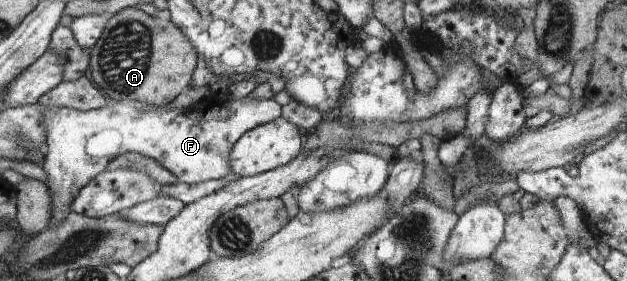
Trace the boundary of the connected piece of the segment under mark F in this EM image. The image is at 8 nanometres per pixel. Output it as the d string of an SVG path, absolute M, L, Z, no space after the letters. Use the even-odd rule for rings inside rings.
M216 93L185 110L167 108L140 112L131 102L120 101L109 101L100 109L90 111L43 108L47 152L41 165L52 198L51 222L47 229L65 220L76 194L105 171L108 162L125 152L137 152L156 160L176 176L179 183L194 185L217 180L232 171L232 148L245 132L281 117L281 106L272 98L256 100L247 96L229 101L227 96Z

